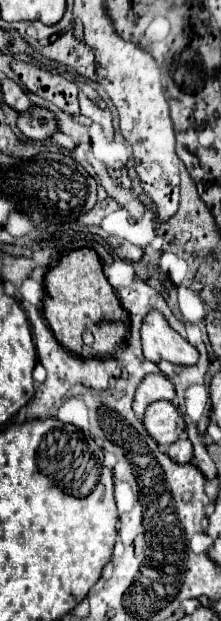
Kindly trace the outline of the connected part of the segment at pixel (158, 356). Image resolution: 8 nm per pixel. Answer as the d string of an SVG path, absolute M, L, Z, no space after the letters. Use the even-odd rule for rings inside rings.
M150 312L146 316L142 328L142 348L150 362L166 360L176 366L190 366L200 358L198 350L176 330L172 330L160 312Z

